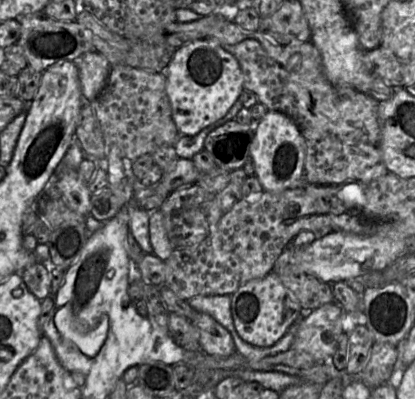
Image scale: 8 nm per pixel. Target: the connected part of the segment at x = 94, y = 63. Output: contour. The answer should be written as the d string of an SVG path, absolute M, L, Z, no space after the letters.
M97 51L86 52L73 61L79 71L82 96L94 101L107 83L110 73L108 60Z

